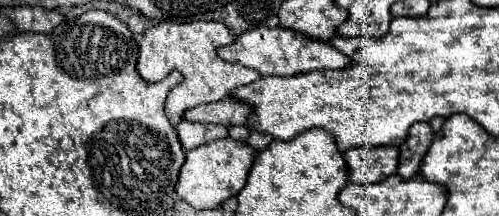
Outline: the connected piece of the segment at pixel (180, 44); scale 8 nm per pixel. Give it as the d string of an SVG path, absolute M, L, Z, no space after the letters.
M162 21L150 27L142 35L138 43L140 53L138 53L136 69L150 83L162 81L172 69L178 69L184 75L182 85L174 87L166 101L166 111L178 123L184 111L204 103L222 101L224 97L230 97L232 91L236 91L238 87L244 87L260 79L258 71L242 67L238 63L228 63L218 57L216 49L230 43L234 43L234 35L224 23L218 23L218 21L194 21L194 23L182 23L182 25Z

